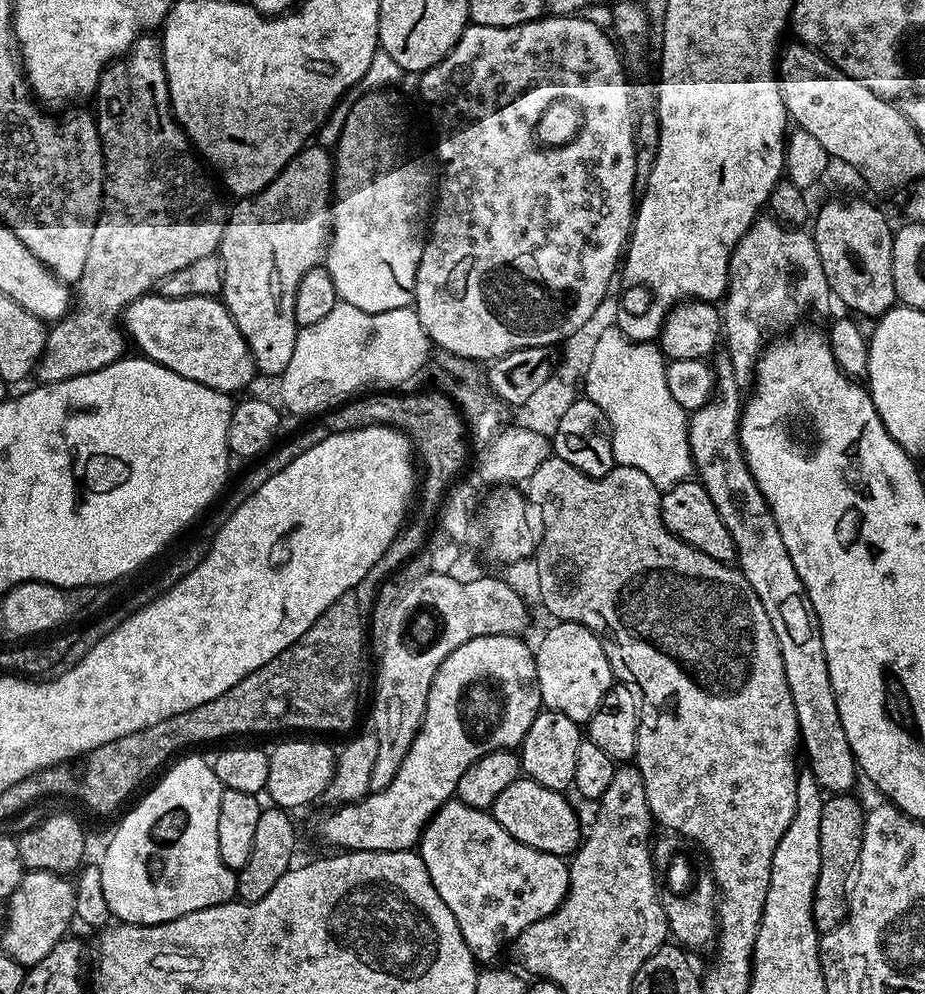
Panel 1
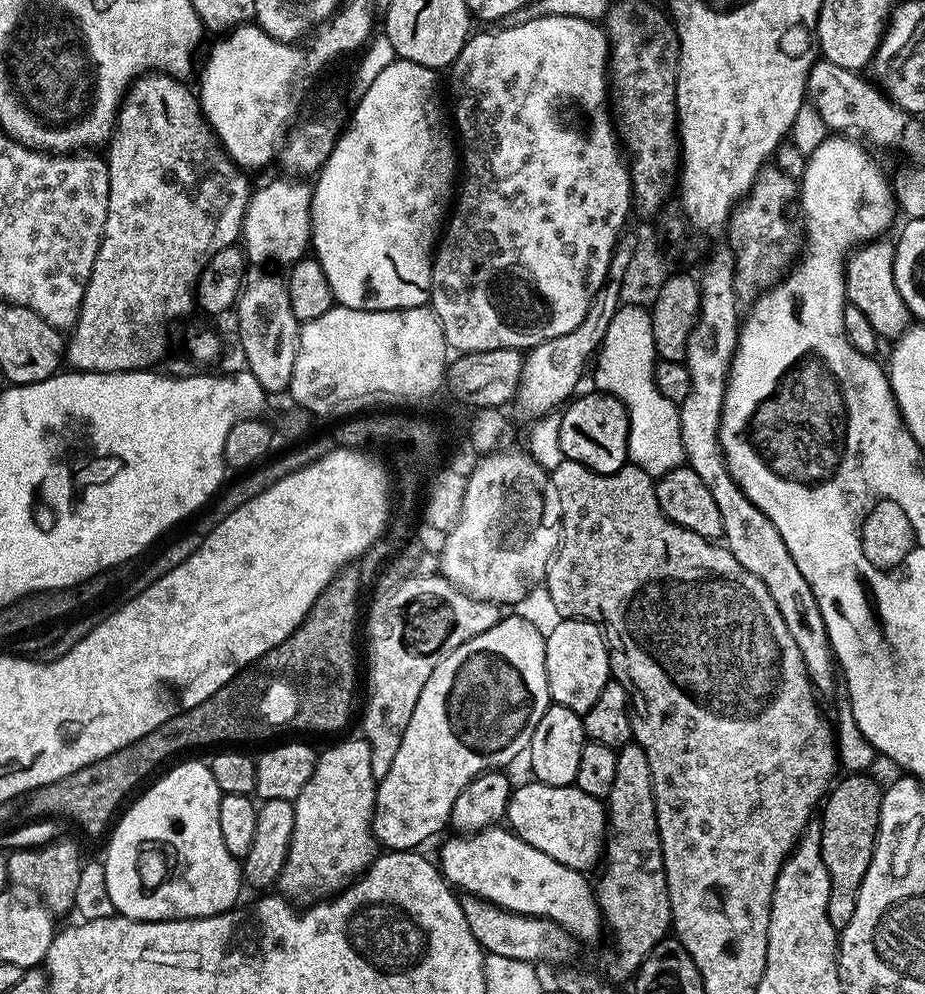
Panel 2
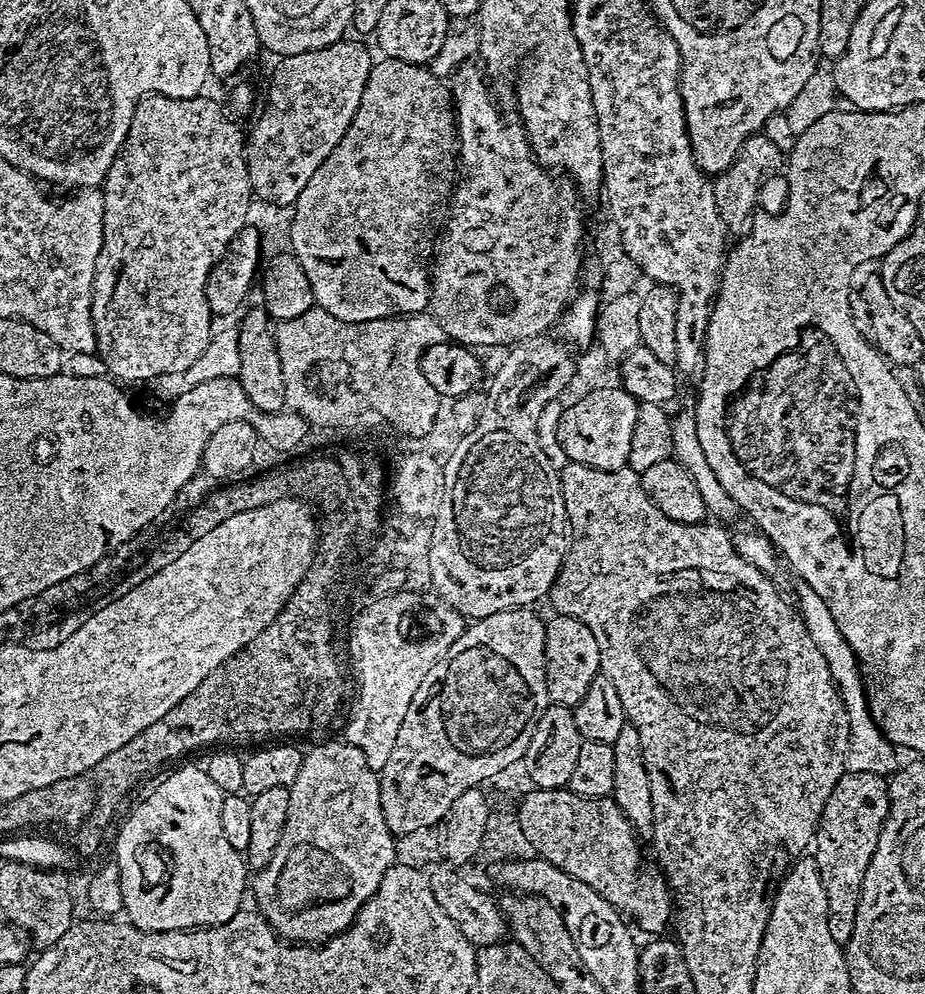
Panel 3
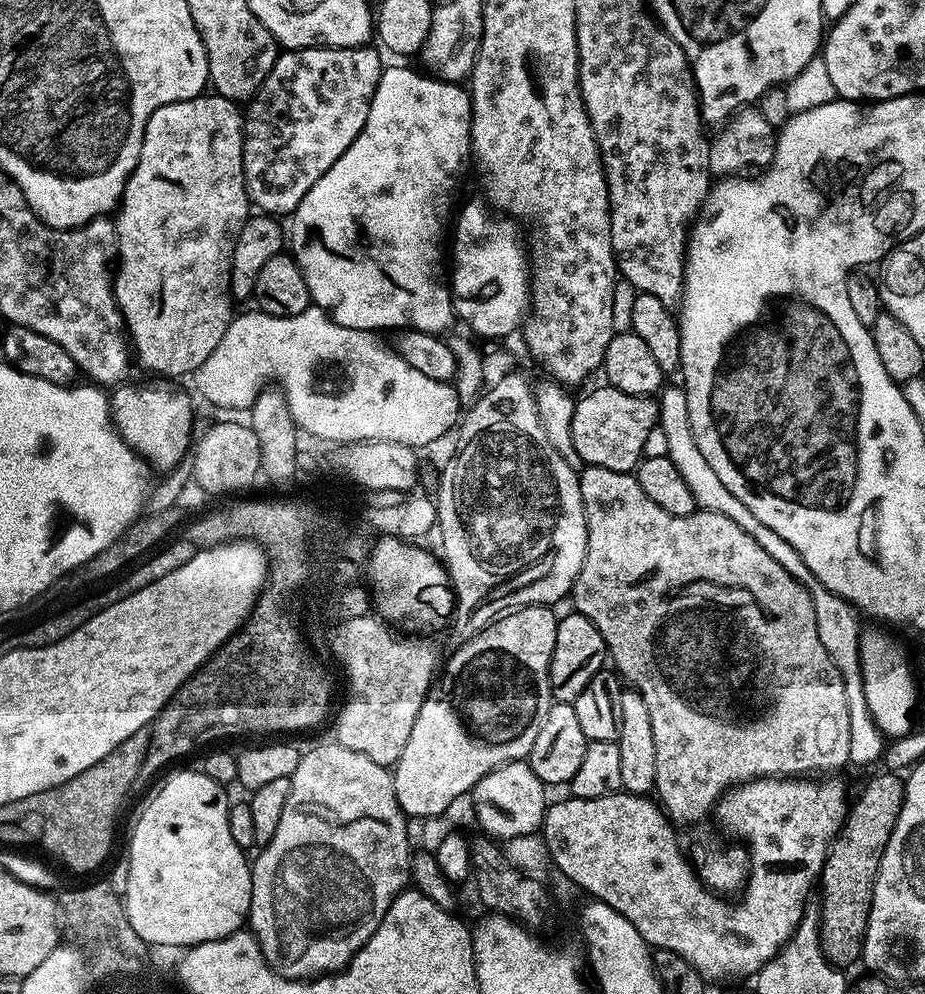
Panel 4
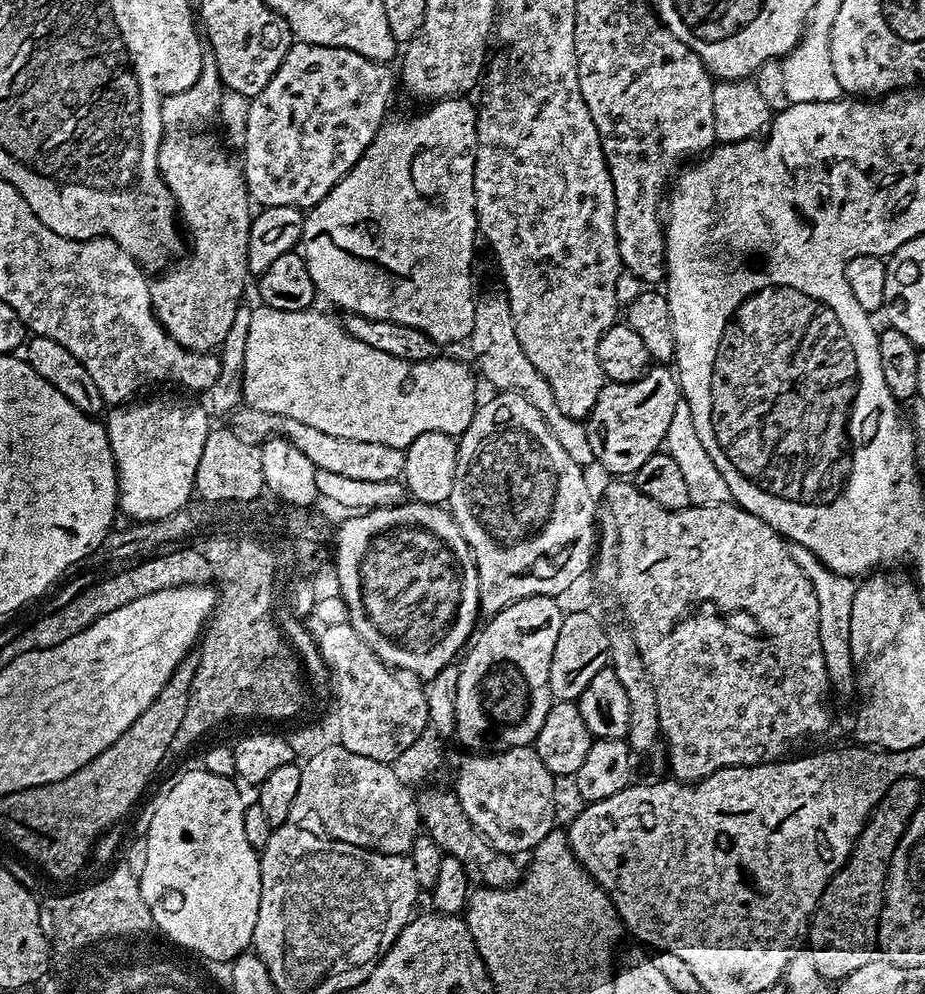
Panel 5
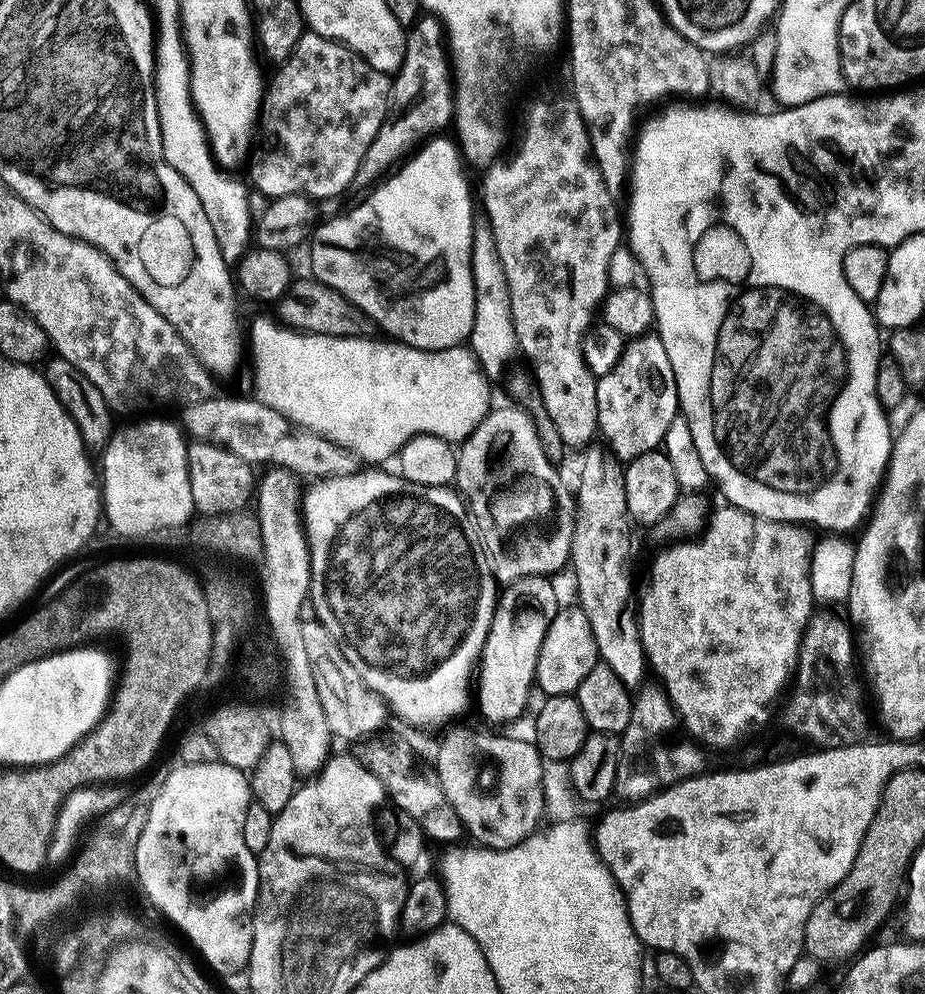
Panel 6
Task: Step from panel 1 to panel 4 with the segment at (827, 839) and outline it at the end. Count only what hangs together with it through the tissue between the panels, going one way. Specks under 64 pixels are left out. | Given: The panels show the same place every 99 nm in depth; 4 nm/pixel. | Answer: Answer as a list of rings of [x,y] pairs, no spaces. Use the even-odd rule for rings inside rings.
[[[880,770],[861,790],[860,797],[851,801],[848,816],[828,849],[818,881],[820,945],[824,957],[841,970],[847,969],[847,964],[860,960],[860,945],[864,942],[870,914],[872,887],[903,801],[904,780],[895,771]]]

